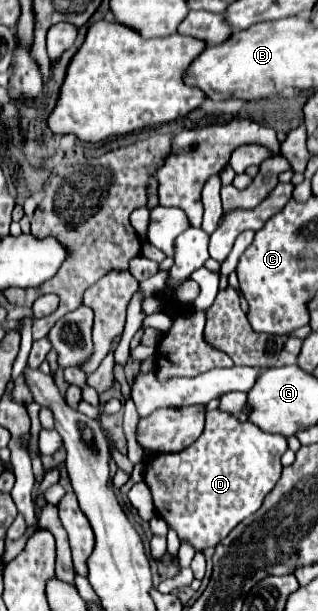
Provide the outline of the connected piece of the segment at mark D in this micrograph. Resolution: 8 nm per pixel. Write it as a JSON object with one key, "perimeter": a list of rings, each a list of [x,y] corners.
{"perimeter":[[[209,411],[205,421],[203,435],[189,447],[179,453],[157,453],[145,469],[145,483],[151,489],[157,515],[167,521],[179,535],[179,539],[189,541],[197,551],[215,547],[229,531],[251,513],[255,513],[265,495],[277,485],[281,477],[281,455],[287,451],[287,437],[269,435],[251,421],[239,423],[235,417],[223,411]]]}

